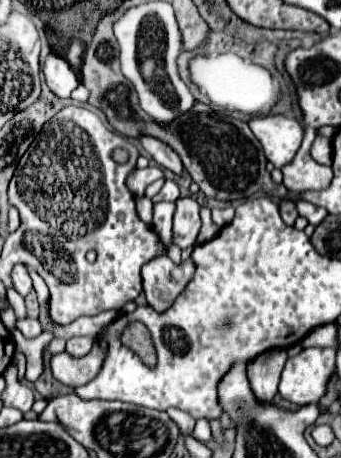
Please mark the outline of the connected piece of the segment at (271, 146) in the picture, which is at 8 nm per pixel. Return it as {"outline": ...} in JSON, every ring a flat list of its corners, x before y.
{"outline":[[281,114,253,118,249,126,261,142,265,158,279,170,285,164,293,162,293,156,301,148,305,136,305,128,299,120]]}

